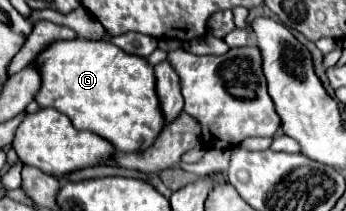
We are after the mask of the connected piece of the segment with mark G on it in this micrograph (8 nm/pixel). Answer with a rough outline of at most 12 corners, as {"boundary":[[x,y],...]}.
{"boundary":[[109,40],[33,60],[39,108],[119,152],[163,128],[153,68]]}

